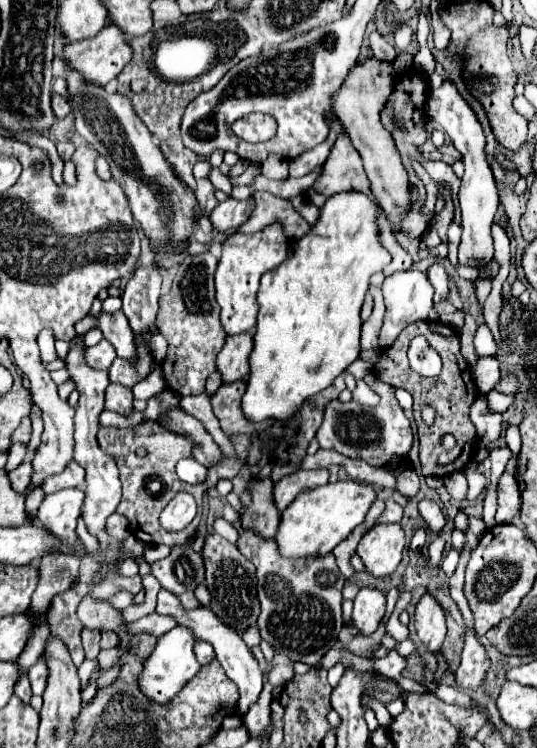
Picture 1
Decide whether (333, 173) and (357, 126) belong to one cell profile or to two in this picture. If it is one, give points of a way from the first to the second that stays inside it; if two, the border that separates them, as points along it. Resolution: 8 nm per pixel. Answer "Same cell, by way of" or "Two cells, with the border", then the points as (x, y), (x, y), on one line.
Two cells, with the border (346, 133), (362, 158), (363, 166), (370, 182), (371, 196)

